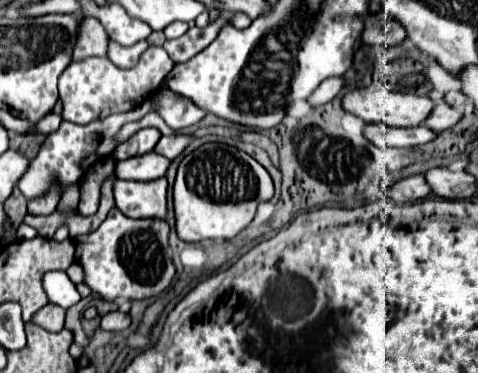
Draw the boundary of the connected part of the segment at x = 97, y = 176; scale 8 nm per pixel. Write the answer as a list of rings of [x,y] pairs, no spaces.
[[[103,161],[94,163],[81,179],[81,201],[79,209],[83,215],[93,215],[99,207],[99,185],[105,181],[105,177],[111,173],[115,161]]]

